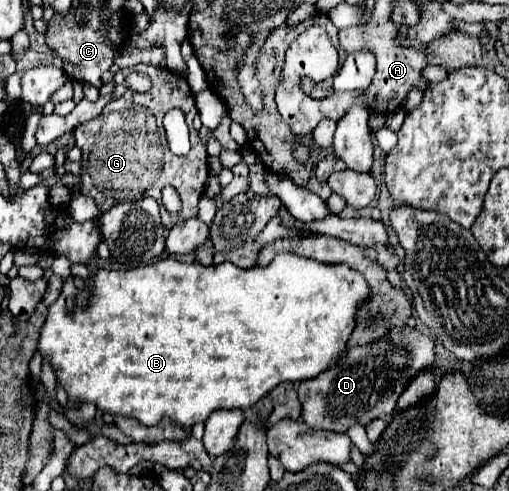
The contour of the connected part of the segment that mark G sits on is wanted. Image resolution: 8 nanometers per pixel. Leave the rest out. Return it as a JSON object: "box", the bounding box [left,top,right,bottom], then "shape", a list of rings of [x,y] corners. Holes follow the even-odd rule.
{"box":[75,67,209,217],"shape":[[[135,67],[143,69],[151,77],[151,89],[147,93],[133,93],[125,85],[126,77],[131,71],[119,71],[114,75],[117,99],[111,101],[103,113],[87,123],[81,123],[75,129],[75,145],[81,151],[87,151],[87,165],[82,165],[80,179],[83,183],[83,195],[93,197],[101,211],[111,209],[117,203],[133,201],[141,197],[161,199],[161,187],[171,185],[181,195],[181,215],[195,217],[197,203],[203,195],[205,181],[209,175],[207,153],[193,127],[195,97],[183,75],[173,75],[167,69],[159,67]],[[189,107],[189,109],[185,109]],[[169,109],[181,109],[185,113],[187,125],[191,129],[191,151],[189,155],[176,156],[167,148],[165,133],[161,139],[162,120]],[[191,111],[191,113],[189,113]]]}

